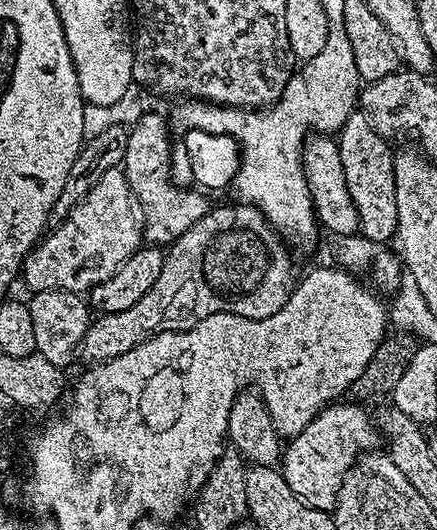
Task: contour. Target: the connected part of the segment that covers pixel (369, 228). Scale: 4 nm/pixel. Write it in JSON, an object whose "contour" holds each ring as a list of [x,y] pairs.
{"contour":[[[354,110],[338,133],[342,170],[350,190],[350,198],[358,210],[359,235],[377,242],[391,241],[398,226],[398,198],[394,182],[394,148],[370,122],[363,111]]]}

